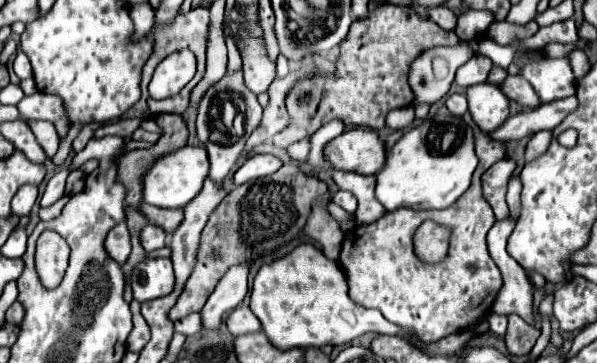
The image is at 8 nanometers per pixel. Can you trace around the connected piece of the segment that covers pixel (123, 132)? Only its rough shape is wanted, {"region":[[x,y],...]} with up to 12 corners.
{"region":[[143,119],[115,121],[97,129],[95,137],[131,137]]}

